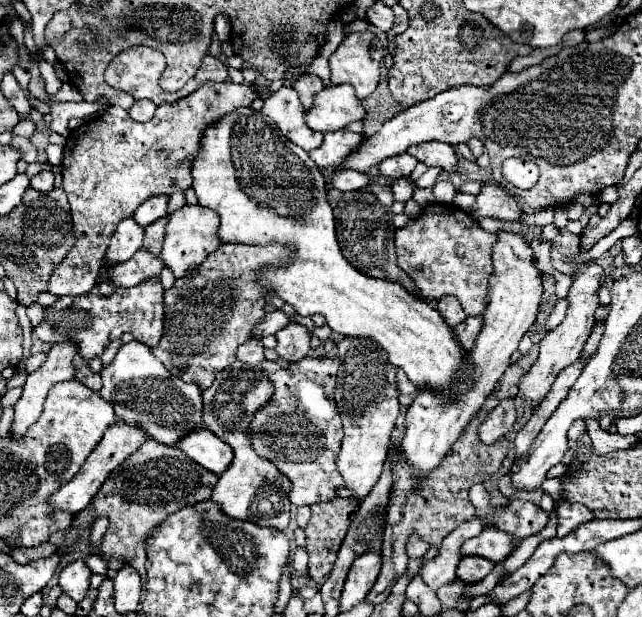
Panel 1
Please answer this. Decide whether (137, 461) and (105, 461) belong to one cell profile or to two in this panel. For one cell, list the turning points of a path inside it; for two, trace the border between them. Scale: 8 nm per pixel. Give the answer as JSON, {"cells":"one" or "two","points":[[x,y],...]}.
{"cells":"two","points":[[73,515],[86,508],[102,487],[105,479],[119,465],[122,465],[132,452],[138,450],[147,439]]}

